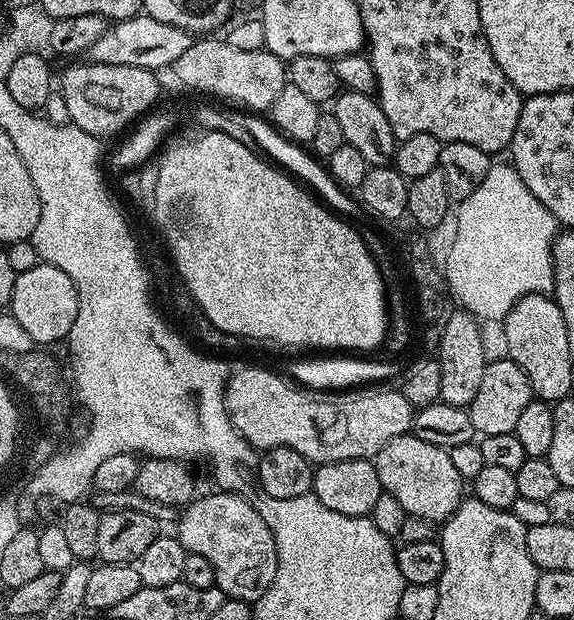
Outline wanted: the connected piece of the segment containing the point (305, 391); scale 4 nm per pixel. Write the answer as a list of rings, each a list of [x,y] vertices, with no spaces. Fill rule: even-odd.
[[[244,366],[229,377],[224,387],[224,403],[234,428],[257,451],[294,448],[294,452],[306,456],[313,464],[359,458],[372,460],[381,448],[394,440],[394,436],[402,436],[412,429],[414,408],[395,385],[373,384],[355,389],[312,390],[281,374],[275,374],[264,366]]]

